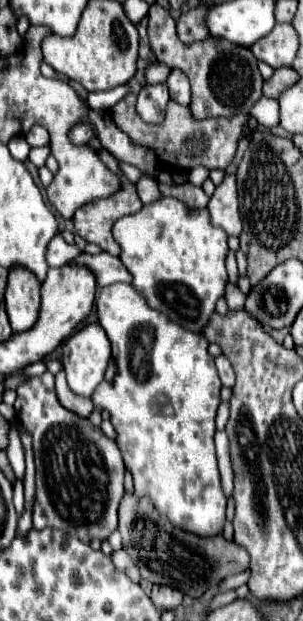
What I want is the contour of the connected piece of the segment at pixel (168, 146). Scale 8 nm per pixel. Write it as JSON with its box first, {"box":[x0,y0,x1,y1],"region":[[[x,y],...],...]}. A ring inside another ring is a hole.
{"box":[110,93,252,171],"region":[[[128,93],[122,101],[118,101],[110,109],[112,121],[124,133],[128,133],[138,145],[146,145],[146,147],[154,149],[160,165],[166,165],[168,169],[180,169],[180,171],[190,171],[198,165],[204,165],[208,169],[226,169],[232,163],[232,159],[236,155],[238,141],[240,141],[246,125],[252,119],[248,113],[238,113],[230,119],[218,117],[218,119],[194,121],[188,107],[178,105],[176,101],[170,101],[168,107],[166,107],[164,123],[162,125],[148,125],[138,117],[138,113],[134,109],[134,103],[136,103],[134,93]]]}

